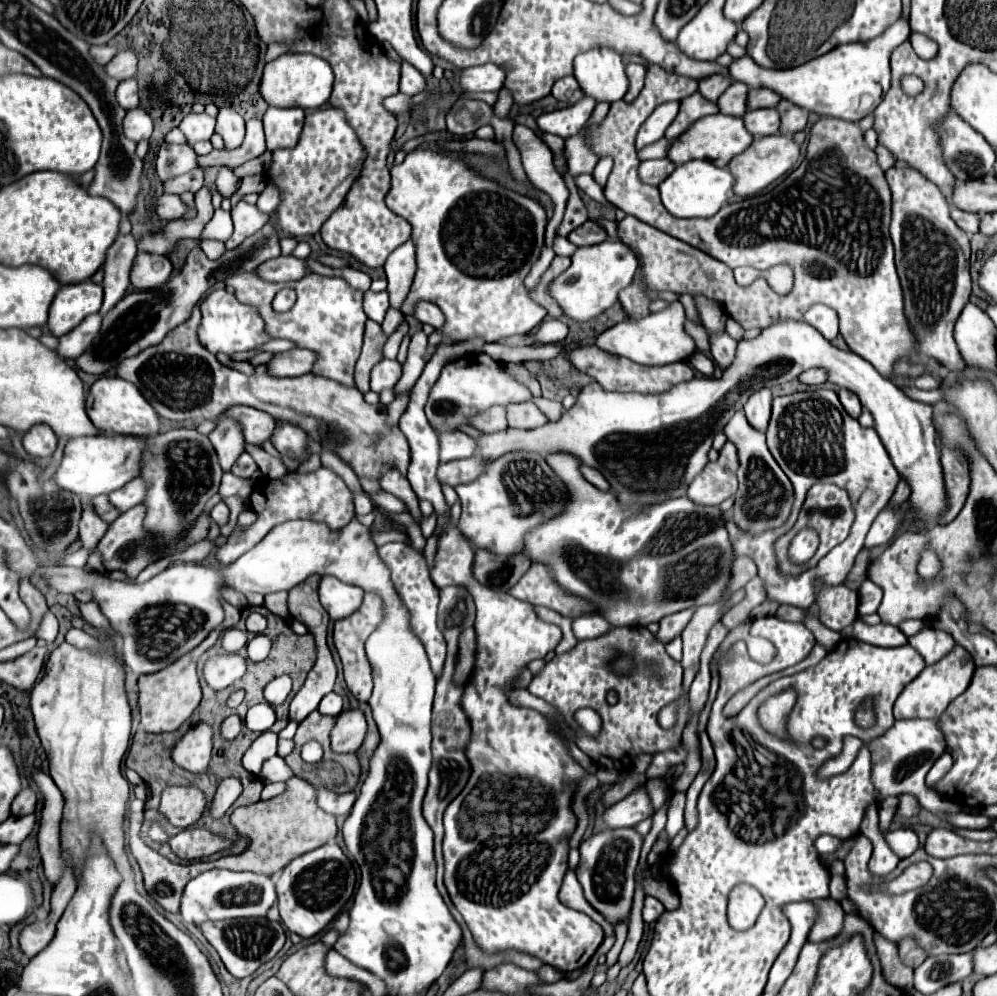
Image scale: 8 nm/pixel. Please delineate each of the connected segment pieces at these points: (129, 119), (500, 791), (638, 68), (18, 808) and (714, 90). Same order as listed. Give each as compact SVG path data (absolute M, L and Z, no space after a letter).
M134 108L130 112L126 112L126 118L124 118L124 134L134 140L134 142L140 142L140 140L148 140L150 134L152 134L152 118L150 114L144 110L144 108Z
M446 526L440 536L438 536L438 552L436 552L436 566L434 570L430 572L432 576L432 582L442 588L442 586L450 586L450 584L462 584L470 590L470 594L474 596L474 602L476 602L476 642L478 642L478 654L476 654L476 666L474 666L474 672L472 672L472 678L466 686L466 692L462 696L462 708L464 712L468 714L470 718L470 724L472 724L472 740L468 744L468 750L466 750L466 756L472 764L472 776L466 784L466 788L460 792L460 796L448 804L446 812L444 812L444 844L442 844L442 850L444 850L444 884L446 884L446 890L450 894L450 900L452 904L456 906L456 910L462 914L468 930L472 932L472 938L476 942L476 946L486 952L486 954L496 954L496 952L504 952L504 950L518 950L518 952L526 952L530 956L536 956L540 958L544 964L560 970L560 972L574 972L574 970L580 970L588 964L588 960L594 956L594 952L598 950L598 946L602 944L604 940L604 930L600 924L596 924L590 916L586 916L584 912L578 912L578 910L572 910L564 904L560 904L558 900L558 890L560 890L560 884L562 884L562 878L568 870L568 834L572 834L574 830L574 814L570 810L570 798L572 798L572 790L574 790L574 780L582 778L586 774L586 770L582 770L564 750L560 738L548 728L548 720L544 720L546 716L542 716L540 712L534 712L534 710L526 710L526 708L516 708L508 702L506 698L506 690L512 688L512 680L514 676L530 662L530 660L542 659L550 650L554 650L558 646L558 640L562 640L562 632L558 626L554 624L546 624L542 618L538 618L538 614L534 612L534 606L530 602L524 602L524 600L518 600L514 596L510 596L508 592L496 592L492 588L486 588L482 584L478 584L472 576L472 562L474 562L474 550L472 546L464 540L464 536L458 532L456 526Z
M629 63L626 66L626 74L629 80L629 87L624 96L626 102L632 102L638 94L640 94L642 88L644 88L644 80L646 80L646 66L637 63Z
M24 788L12 802L12 814L14 816L32 814L34 808L36 808L36 794L32 788Z
M714 74L714 76L710 76L710 78L702 78L702 80L700 80L700 88L698 88L698 92L700 92L706 100L716 102L718 96L722 96L722 92L730 86L730 82L732 82L730 76Z

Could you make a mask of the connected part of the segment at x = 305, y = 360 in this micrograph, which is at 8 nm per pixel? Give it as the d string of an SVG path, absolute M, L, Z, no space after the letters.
M294 348L288 352L280 352L272 358L272 362L268 362L268 370L274 376L302 376L312 372L314 364L316 364L316 352L312 350L302 350L302 348Z

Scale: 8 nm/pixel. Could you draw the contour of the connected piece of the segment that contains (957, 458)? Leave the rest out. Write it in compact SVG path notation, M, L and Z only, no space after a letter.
M942 448L942 470L944 470L944 486L946 486L946 496L948 496L948 508L938 516L936 524L944 526L952 522L958 512L962 510L966 496L968 496L968 462L960 452Z

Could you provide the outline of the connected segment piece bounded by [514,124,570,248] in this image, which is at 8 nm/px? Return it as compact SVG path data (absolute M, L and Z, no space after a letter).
M518 124L514 128L514 144L518 146L522 154L524 170L530 178L530 182L538 188L542 188L546 194L550 194L554 202L554 216L550 218L546 226L546 246L552 248L554 236L558 232L558 224L562 224L562 216L566 210L566 202L570 196L570 190L566 188L566 182L562 174L558 174L554 166L552 150L546 142L542 142L528 126Z

